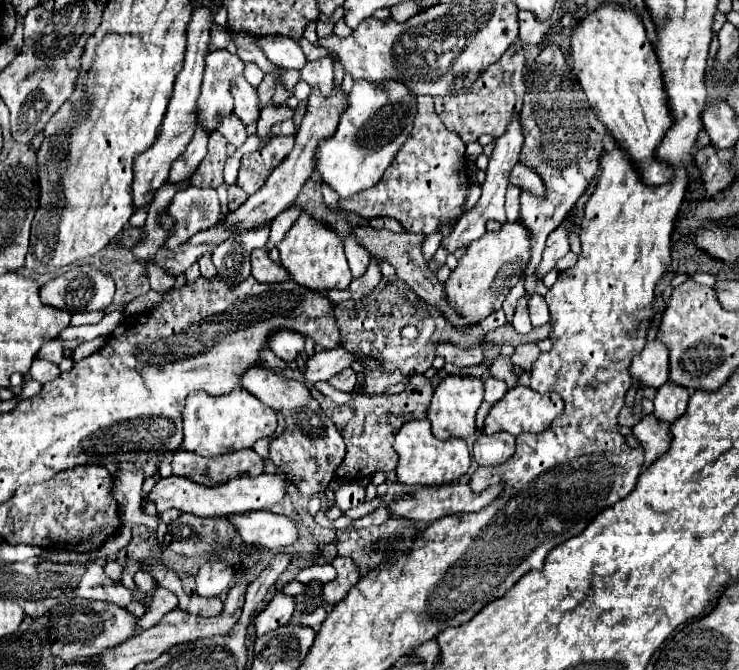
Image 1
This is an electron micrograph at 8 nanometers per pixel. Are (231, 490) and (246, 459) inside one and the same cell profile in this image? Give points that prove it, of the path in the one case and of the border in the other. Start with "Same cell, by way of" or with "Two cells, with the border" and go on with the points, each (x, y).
Two cells, with the border (172, 473), (175, 476), (188, 478), (190, 481), (195, 481), (197, 484), (208, 487), (224, 484), (226, 481), (236, 477), (257, 477), (265, 473)

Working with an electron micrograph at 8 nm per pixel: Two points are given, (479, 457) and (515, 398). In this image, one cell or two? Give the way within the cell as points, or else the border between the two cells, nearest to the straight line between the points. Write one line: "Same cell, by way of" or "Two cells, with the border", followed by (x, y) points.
Two cells, with the border (483, 432), (487, 433), (488, 435), (493, 435), (494, 433), (499, 432), (506, 432), (510, 433), (510, 435), (513, 435), (516, 438)

